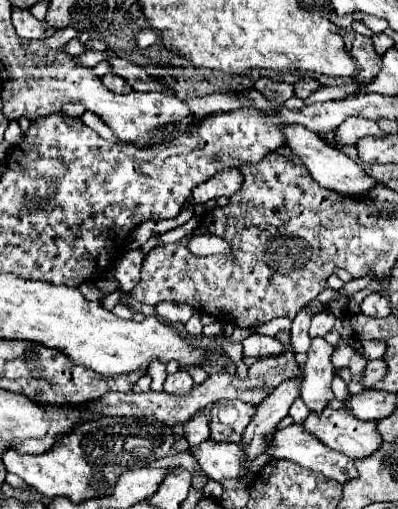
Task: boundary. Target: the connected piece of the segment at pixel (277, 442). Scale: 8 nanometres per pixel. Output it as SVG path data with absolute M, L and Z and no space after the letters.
M292 424L292 426L288 426L288 428L276 430L276 432L274 432L274 438L270 438L270 446L266 448L266 454L274 456L274 458L286 458L286 460L298 462L300 466L310 468L310 470L318 470L318 472L322 472L326 478L332 478L332 480L336 480L336 482L340 482L340 484L346 484L346 482L358 478L358 470L356 470L352 458L344 456L342 452L330 450L330 448L324 446L316 436L312 436L304 426L298 426L298 424Z

